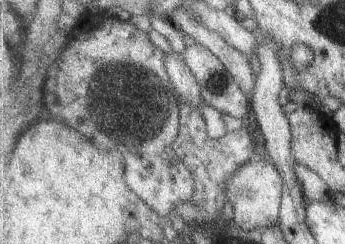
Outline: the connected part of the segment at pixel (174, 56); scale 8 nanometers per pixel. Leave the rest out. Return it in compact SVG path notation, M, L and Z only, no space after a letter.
M174 51L167 52L165 64L178 98L191 104L191 106L195 106L195 108L200 108L203 99L201 84L191 72L191 68L185 64L182 54Z

